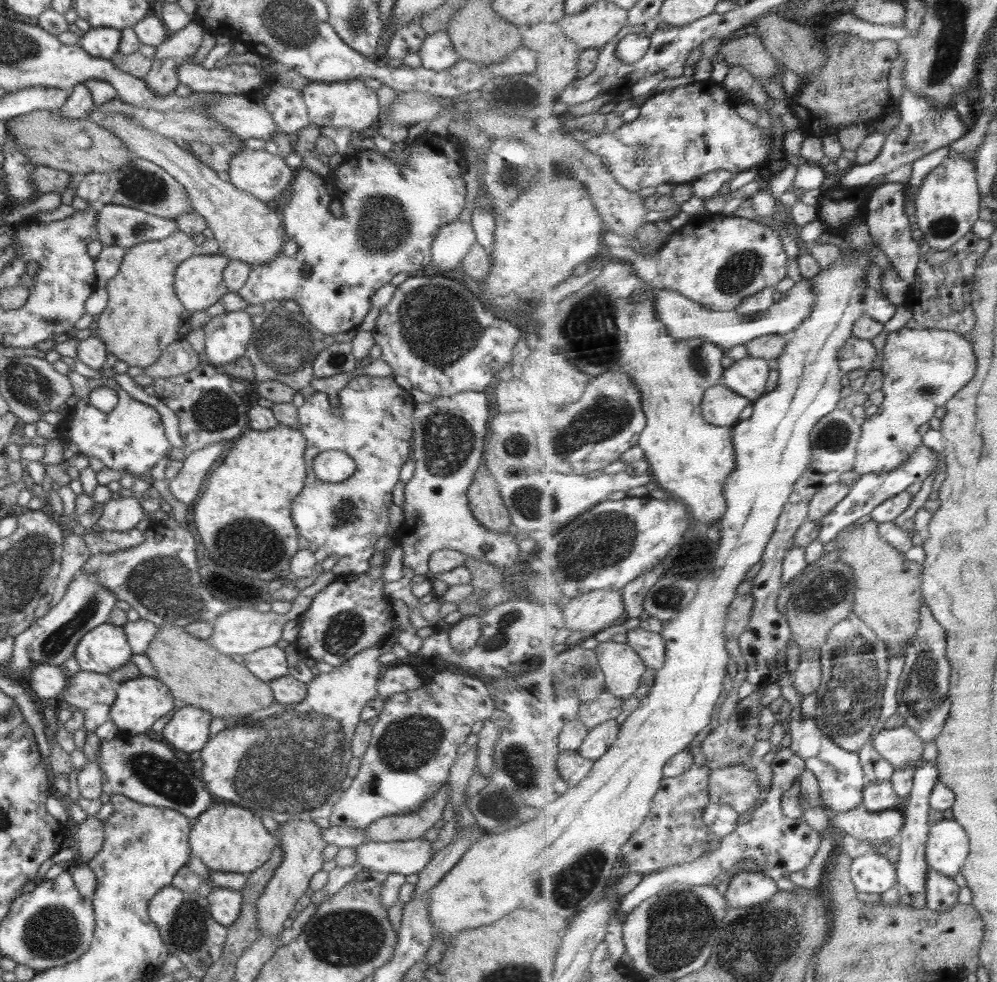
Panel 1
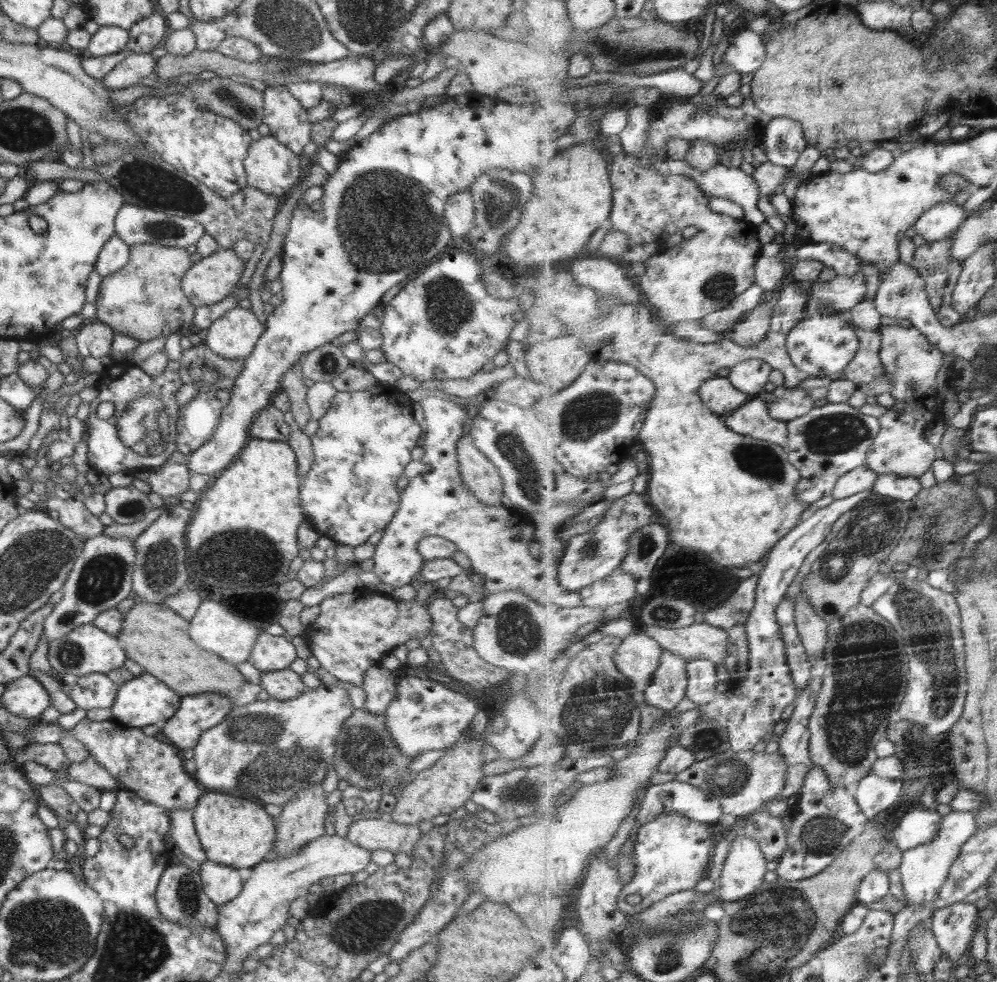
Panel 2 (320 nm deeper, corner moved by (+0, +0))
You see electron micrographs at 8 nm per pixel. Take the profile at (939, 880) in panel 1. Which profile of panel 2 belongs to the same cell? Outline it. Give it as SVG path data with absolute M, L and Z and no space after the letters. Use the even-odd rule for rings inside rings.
M962 901L934 913L932 929L946 953L945 958L955 965L965 962L968 947L976 932L976 918L981 914L980 907L977 903Z

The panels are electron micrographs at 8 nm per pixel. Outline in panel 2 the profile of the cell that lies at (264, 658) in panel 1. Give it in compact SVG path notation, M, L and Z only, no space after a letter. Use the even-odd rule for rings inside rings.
M261 631L256 637L248 661L262 673L267 673L288 669L296 658L296 649L290 637L273 636Z

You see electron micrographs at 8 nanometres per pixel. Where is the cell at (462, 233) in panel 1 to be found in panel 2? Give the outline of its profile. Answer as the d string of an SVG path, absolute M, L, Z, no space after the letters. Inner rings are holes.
M469 191L451 194L445 202L444 212L452 236L467 239L468 231L475 225L475 204Z

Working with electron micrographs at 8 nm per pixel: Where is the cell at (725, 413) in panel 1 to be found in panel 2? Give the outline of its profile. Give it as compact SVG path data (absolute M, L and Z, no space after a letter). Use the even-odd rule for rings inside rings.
M728 376L716 377L705 382L700 389L703 401L716 413L726 416L752 399L752 395L740 390Z

